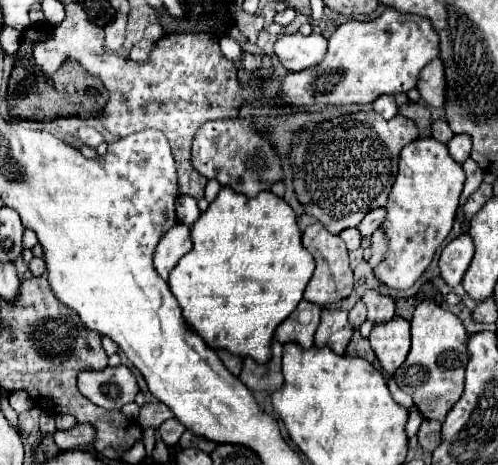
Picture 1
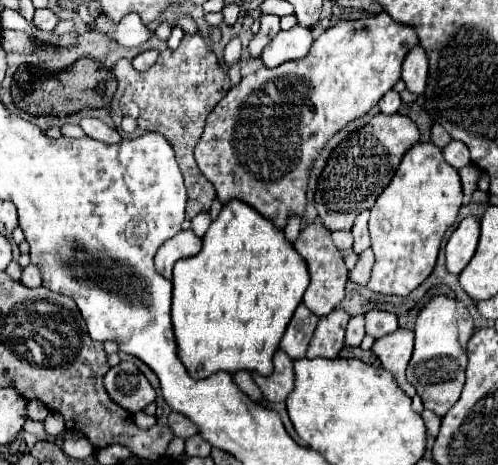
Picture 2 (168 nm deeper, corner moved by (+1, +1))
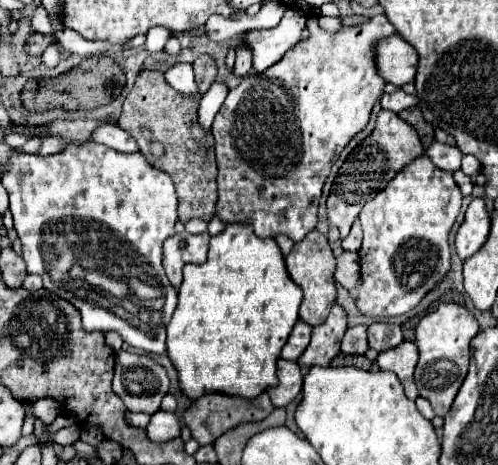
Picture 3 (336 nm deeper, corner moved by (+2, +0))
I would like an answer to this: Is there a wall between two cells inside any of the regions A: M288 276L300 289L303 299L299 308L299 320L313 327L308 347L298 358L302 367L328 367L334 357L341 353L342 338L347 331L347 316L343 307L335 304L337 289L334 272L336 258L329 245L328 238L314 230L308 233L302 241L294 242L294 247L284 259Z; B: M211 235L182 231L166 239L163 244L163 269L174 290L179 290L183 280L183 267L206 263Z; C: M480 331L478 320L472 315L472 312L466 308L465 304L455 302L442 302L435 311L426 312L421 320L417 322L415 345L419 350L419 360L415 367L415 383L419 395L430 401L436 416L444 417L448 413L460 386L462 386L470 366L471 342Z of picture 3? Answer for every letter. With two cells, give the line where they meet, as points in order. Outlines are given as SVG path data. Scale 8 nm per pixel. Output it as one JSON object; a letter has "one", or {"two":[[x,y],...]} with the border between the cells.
{"A":{"two":[[335,304],[329,310],[325,319],[313,328]]},"B":"one","C":"one"}

